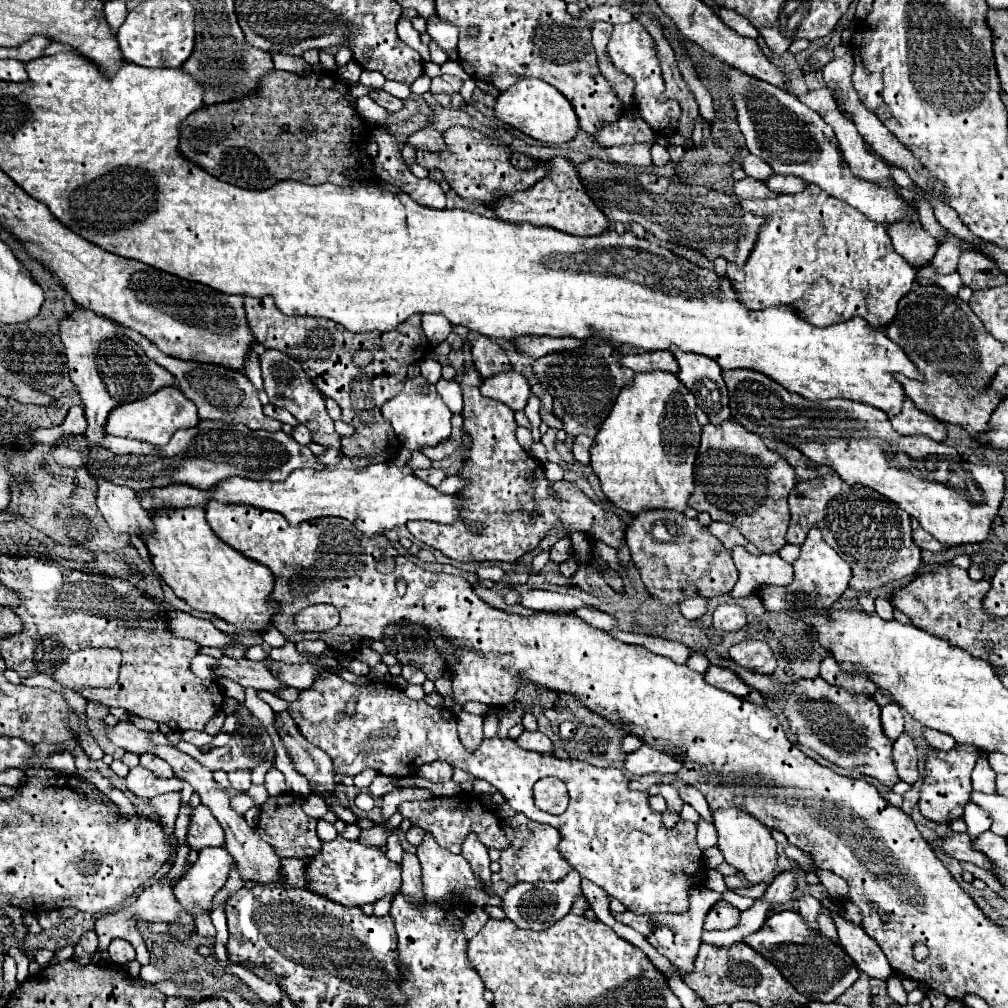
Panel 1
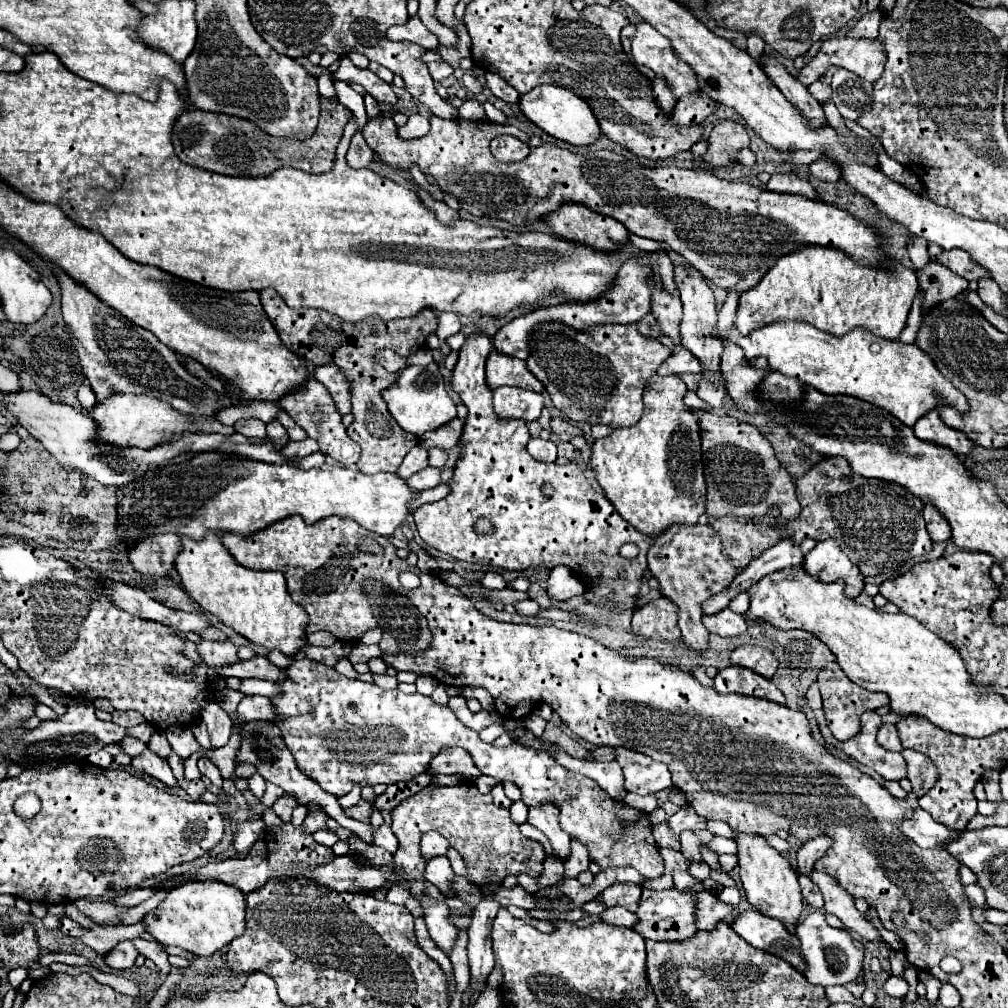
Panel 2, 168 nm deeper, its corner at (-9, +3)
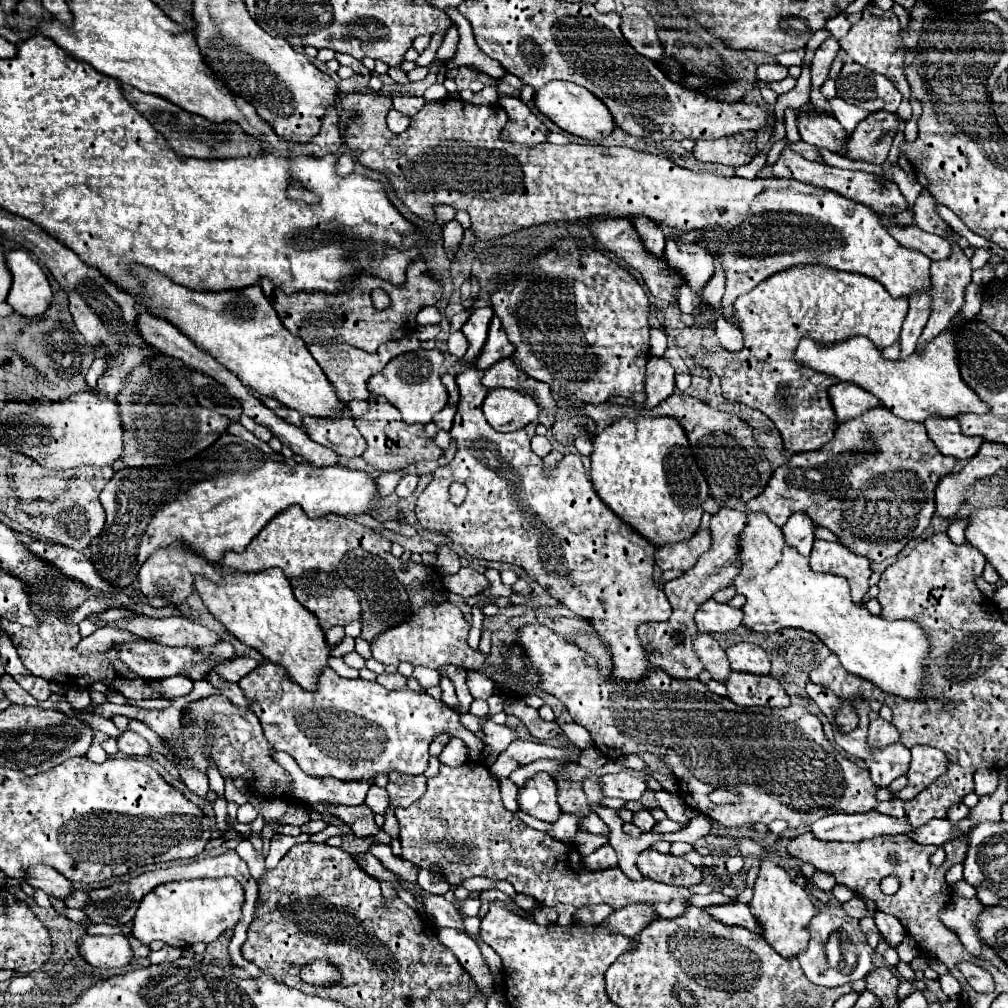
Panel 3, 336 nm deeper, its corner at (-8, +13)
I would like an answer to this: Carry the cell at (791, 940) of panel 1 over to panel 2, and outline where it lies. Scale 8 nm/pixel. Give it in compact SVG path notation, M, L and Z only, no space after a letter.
M749 910L739 914L739 918L733 920L731 926L751 946L779 956L795 970L805 974L807 964L801 956L801 942L793 932L787 930L785 924L781 924L781 920L769 918L757 910Z

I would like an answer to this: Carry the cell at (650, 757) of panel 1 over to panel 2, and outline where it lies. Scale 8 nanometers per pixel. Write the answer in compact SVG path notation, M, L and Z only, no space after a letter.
M651 762L651 766L627 764L623 768L623 774L625 774L625 788L637 794L659 792L673 786L669 768L663 762Z

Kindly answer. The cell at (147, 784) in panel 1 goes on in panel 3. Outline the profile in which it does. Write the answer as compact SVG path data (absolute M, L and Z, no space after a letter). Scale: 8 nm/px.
M126 730L126 732L118 738L118 750L120 750L122 754L126 754L126 756L148 756L150 744L148 744L142 736Z

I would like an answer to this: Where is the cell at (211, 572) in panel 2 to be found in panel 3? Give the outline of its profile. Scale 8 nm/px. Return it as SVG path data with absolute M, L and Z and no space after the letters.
M220 564L214 566L224 576L222 584L214 584L200 576L194 578L194 588L212 616L222 622L224 628L242 644L258 650L268 662L282 666L288 680L308 692L314 692L320 672L328 668L330 646L316 618L308 610L304 610L300 602L296 602L290 582L282 574L282 570L272 568L260 574L228 574Z

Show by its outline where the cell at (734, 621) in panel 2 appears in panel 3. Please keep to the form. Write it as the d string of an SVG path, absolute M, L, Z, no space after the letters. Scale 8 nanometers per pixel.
M710 598L698 608L694 622L706 634L716 634L716 632L724 634L724 632L732 632L734 628L740 626L742 610L732 608L728 604L720 604Z

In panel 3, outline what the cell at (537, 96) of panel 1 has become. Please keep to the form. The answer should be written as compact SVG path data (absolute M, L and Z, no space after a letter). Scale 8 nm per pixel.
M562 80L548 82L542 90L536 92L534 104L544 116L548 116L562 130L566 130L574 136L580 136L584 140L596 140L598 142L602 138L610 136L610 132L616 128L616 122L614 122L610 110L604 106L604 102L600 102L586 88L582 88L578 84L572 84L572 82L562 82Z

